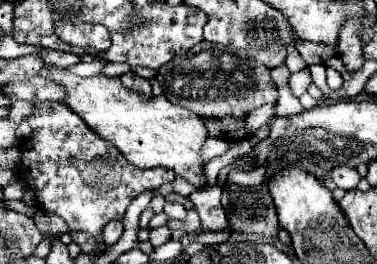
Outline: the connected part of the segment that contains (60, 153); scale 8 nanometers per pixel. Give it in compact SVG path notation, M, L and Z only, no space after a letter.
M37 102L33 116L27 118L33 128L23 146L23 166L19 178L37 192L43 210L61 216L71 230L81 230L101 240L101 230L111 220L121 220L131 200L143 192L171 182L175 172L165 168L139 170L107 140L101 140L71 108L61 102Z

